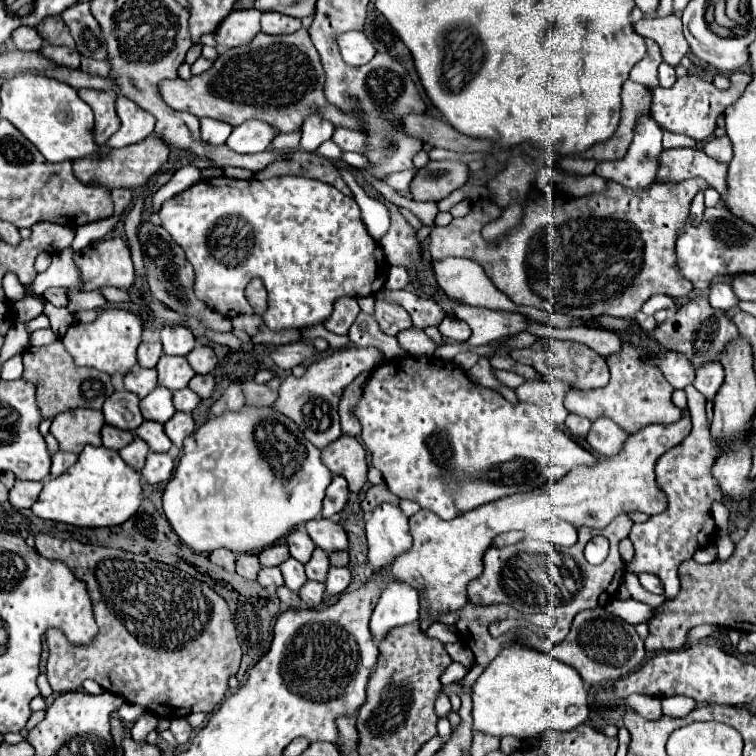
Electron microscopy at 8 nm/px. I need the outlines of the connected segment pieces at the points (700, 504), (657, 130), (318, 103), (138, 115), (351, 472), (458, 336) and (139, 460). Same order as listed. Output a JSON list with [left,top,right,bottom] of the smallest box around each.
[[629,385,723,599],[595,113,663,189],[159,29,365,133],[107,97,155,149],[321,435,367,493],[439,315,471,343],[119,439,149,471]]

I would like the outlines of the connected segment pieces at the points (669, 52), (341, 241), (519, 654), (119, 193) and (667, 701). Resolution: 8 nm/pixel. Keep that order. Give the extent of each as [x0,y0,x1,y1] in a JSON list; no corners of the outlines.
[[635,15,689,67],[159,175,389,331],[473,645,591,739],[111,189,131,217],[663,695,697,717]]

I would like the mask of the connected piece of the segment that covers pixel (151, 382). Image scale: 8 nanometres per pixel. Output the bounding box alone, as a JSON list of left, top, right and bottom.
[125,367,157,397]

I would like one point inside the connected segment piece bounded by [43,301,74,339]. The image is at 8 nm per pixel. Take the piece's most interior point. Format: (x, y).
(60, 318)

